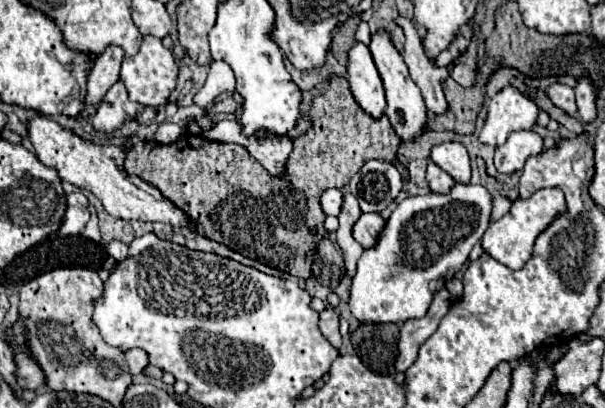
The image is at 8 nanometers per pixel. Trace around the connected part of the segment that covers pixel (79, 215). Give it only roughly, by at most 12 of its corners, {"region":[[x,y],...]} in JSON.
{"region":[[81,191],[67,195],[65,223],[57,235],[77,235],[89,221]]}

